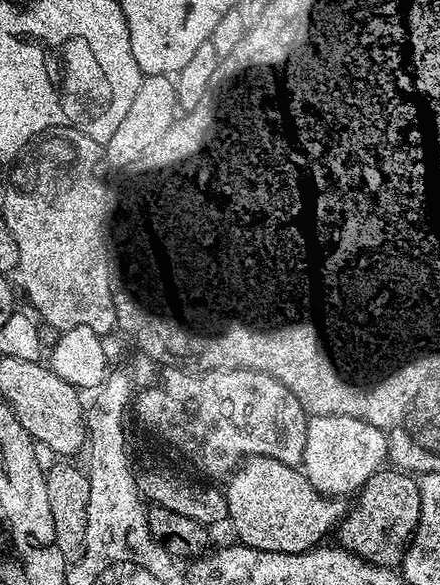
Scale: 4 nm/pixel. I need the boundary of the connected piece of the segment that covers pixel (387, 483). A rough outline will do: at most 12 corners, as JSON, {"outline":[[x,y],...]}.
{"outline":[[383,467],[357,493],[336,542],[398,566],[422,508],[420,482]]}

